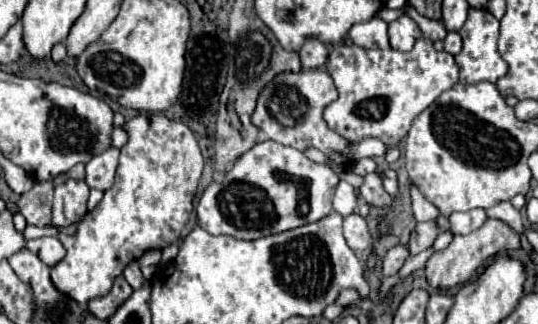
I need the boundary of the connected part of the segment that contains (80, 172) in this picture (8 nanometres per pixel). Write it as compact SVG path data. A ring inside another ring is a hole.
M77 164L77 166L73 166L69 172L65 172L65 174L57 176L57 180L53 180L53 182L55 182L55 184L63 184L63 182L65 182L65 180L69 180L69 178L83 180L83 178L85 178L85 166L83 166L83 164Z

